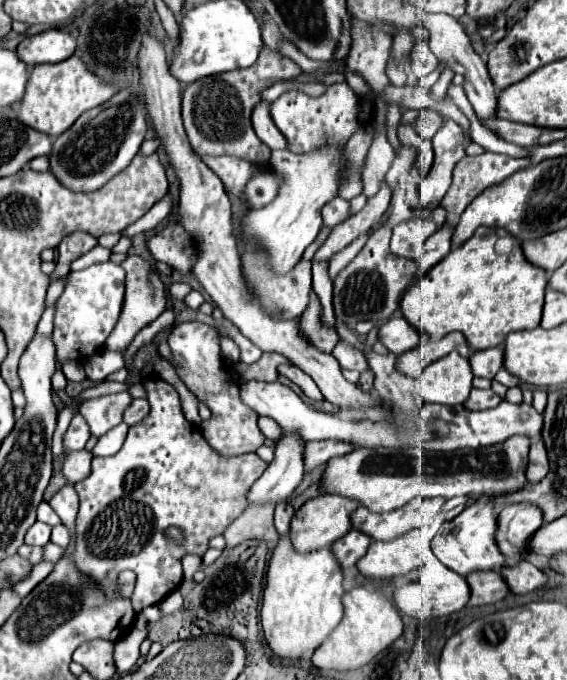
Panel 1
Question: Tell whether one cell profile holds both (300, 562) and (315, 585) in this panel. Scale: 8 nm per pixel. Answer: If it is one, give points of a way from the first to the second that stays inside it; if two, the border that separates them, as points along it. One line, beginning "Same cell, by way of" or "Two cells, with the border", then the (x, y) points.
Same cell, by way of (319, 582)

